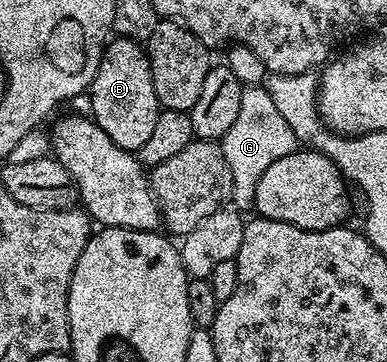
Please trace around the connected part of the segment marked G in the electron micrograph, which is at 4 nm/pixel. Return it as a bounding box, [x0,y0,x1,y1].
[221,84,299,212]

